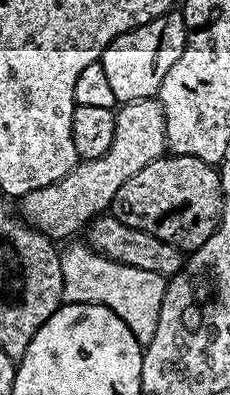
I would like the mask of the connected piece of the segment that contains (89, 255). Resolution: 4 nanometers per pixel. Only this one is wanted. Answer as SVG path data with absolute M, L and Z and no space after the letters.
M87 244L71 245L60 255L64 301L110 307L110 311L114 311L114 315L118 315L118 319L122 319L122 323L134 331L134 339L138 339L140 346L147 347L154 339L154 331L158 327L158 311L162 311L165 278L154 275L154 271L138 271L138 267L112 261L88 248Z

